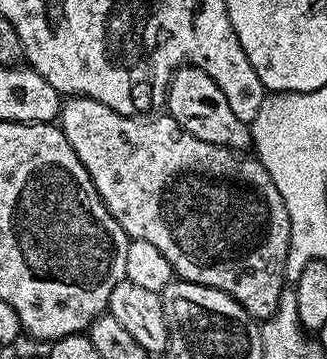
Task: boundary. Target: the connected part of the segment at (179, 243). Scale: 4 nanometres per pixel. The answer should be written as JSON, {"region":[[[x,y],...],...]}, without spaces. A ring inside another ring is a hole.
{"region":[[[66,98],[61,105],[59,126],[67,137],[71,149],[75,149],[79,161],[83,161],[99,197],[105,202],[105,208],[115,217],[115,221],[119,221],[119,225],[130,237],[139,241],[151,241],[151,245],[155,245],[155,249],[159,249],[159,253],[163,253],[163,257],[167,257],[167,261],[173,266],[174,276],[178,280],[186,283],[202,283],[204,287],[219,289],[223,293],[227,293],[252,319],[264,321],[272,317],[279,305],[281,292],[287,287],[284,266],[287,265],[291,225],[283,198],[280,197],[279,190],[275,189],[275,184],[268,175],[267,169],[258,158],[250,157],[248,159],[248,154],[230,151],[229,148],[219,145],[211,145],[207,141],[199,141],[199,137],[191,137],[191,133],[187,133],[187,129],[180,127],[167,113],[157,113],[152,117],[120,115],[115,113],[115,109],[94,99]]]}

